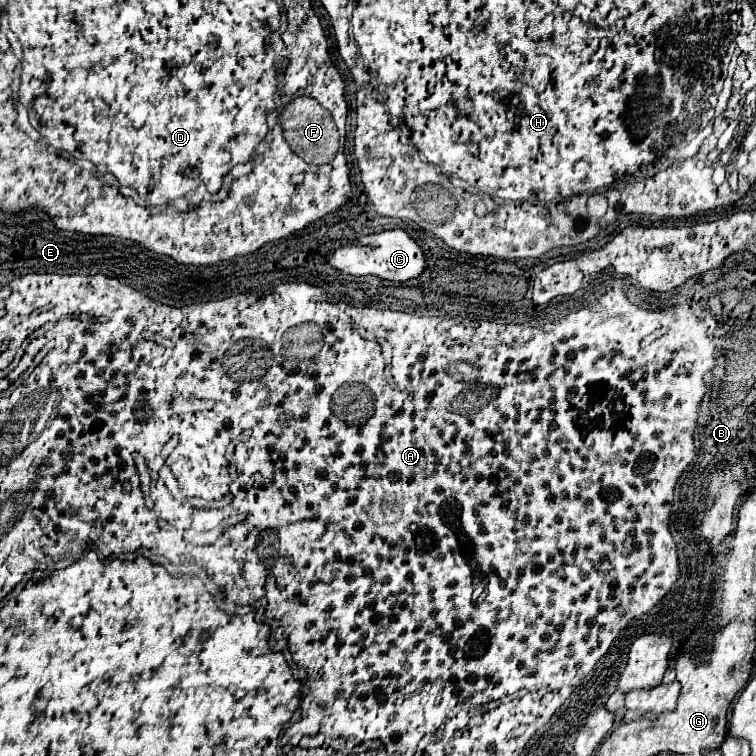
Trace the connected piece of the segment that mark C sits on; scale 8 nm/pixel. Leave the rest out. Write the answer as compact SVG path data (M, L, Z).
M402 229L366 235L358 243L346 245L334 251L332 255L328 255L328 263L348 275L376 275L380 279L394 281L394 283L406 283L410 279L418 279L428 267L426 255L422 253L420 245Z

